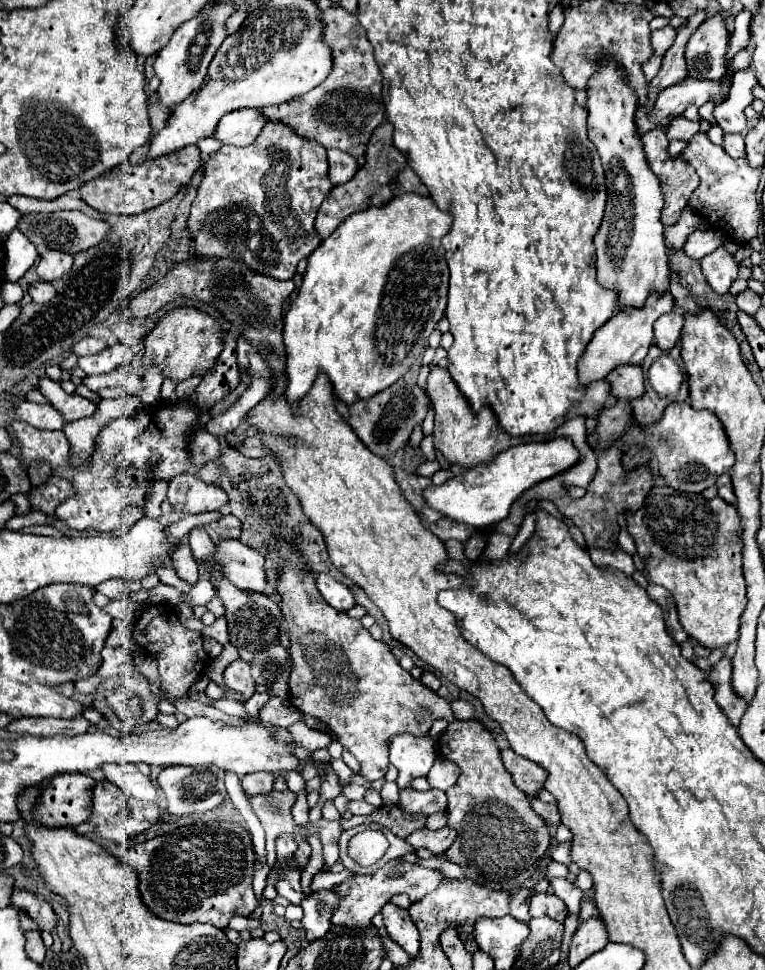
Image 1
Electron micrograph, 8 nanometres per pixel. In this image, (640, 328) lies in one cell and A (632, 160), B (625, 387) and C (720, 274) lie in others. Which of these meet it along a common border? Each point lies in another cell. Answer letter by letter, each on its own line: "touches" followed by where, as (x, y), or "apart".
A: touches (644, 302)
B: touches (621, 365)
C: apart

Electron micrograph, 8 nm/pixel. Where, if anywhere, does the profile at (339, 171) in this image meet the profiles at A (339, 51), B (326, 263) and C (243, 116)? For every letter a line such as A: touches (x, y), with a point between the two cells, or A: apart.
A: touches (342, 151)
B: apart
C: apart

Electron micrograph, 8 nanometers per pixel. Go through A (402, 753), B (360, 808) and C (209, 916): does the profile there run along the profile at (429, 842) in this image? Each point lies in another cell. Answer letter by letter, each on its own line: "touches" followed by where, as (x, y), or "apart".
A: apart
B: apart
C: apart

